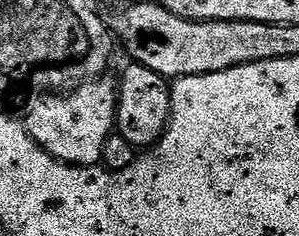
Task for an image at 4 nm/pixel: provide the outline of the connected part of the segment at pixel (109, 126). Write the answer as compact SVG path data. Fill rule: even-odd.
M93 79L75 86L71 91L50 92L33 96L28 114L22 117L22 124L52 157L65 161L67 165L101 164L102 147L116 129L116 99L118 85L115 80Z

